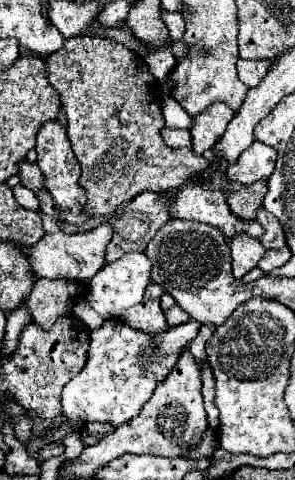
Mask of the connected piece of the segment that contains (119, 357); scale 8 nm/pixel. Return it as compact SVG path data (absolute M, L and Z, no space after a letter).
M107 319L99 329L89 333L87 363L61 393L61 407L67 421L81 419L85 423L119 427L135 417L155 387L167 377L169 367L175 365L179 353L193 341L197 329L199 323L191 319L179 327L171 327L165 333L147 335L131 329L123 321Z

